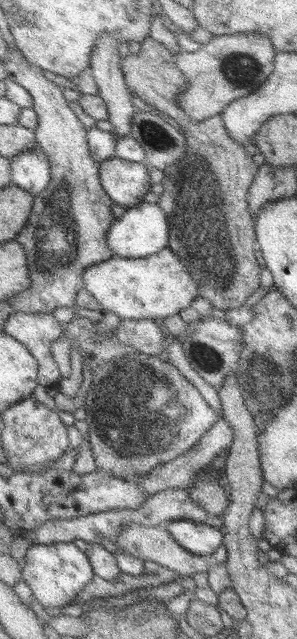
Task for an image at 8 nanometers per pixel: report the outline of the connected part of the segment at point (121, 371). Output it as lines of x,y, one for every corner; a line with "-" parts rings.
143,353
128,354
97,367
86,392
84,409
87,412
88,441
97,470
125,481
148,475
160,463
168,463
186,453
219,418
181,372
158,356

